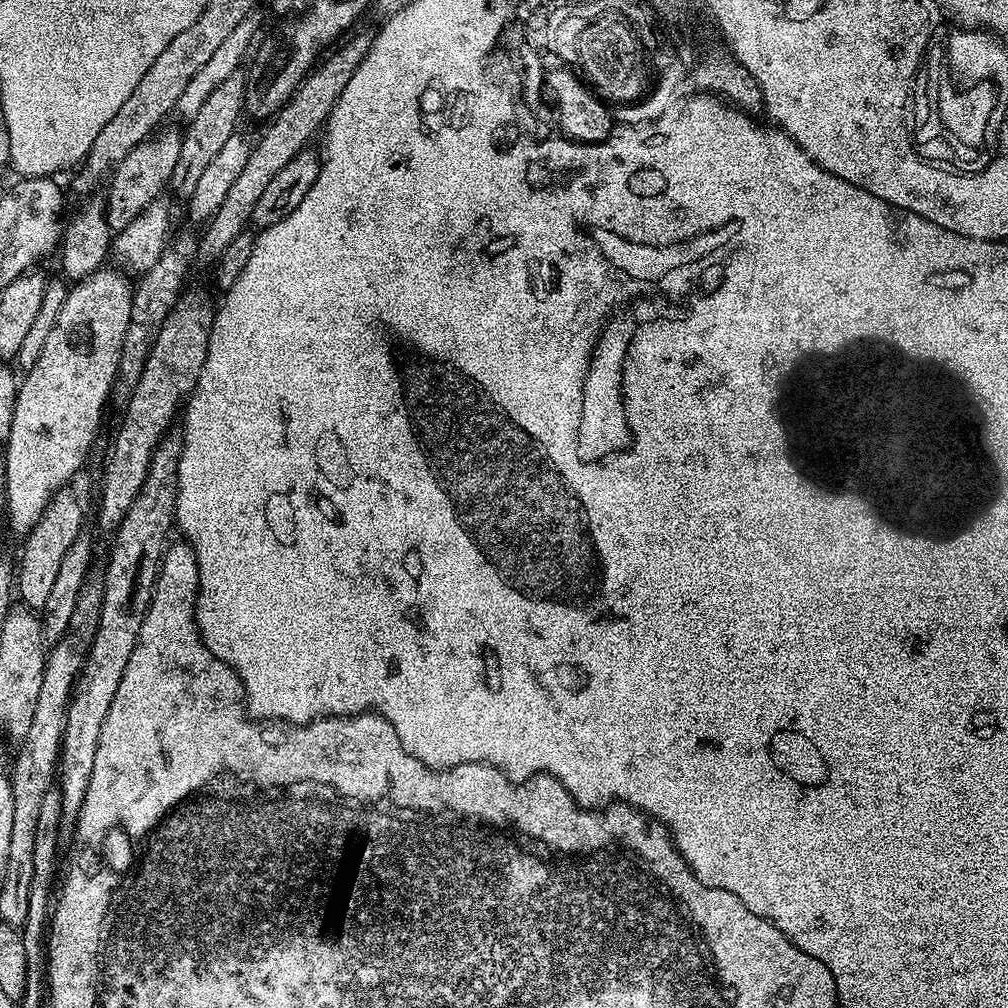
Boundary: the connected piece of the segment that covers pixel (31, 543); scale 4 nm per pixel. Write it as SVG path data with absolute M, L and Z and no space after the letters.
M69 490L57 492L55 498L46 506L42 518L32 527L27 536L23 537L24 553L18 560L18 571L14 576L14 588L18 593L18 600L21 605L33 610L42 610L46 606L46 598L50 595L50 590L54 587L54 582L58 579L58 569L62 566L62 558L66 555L66 550L74 546L74 538L85 525L84 508L80 505L80 500Z

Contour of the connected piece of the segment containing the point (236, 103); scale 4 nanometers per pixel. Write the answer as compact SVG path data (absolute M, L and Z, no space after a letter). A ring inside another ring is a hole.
M237 70L221 82L206 102L202 102L198 114L192 116L188 121L188 129L183 129L180 138L180 149L178 150L178 162L174 165L174 174L170 181L170 192L181 198L187 198L194 194L194 186L202 179L206 166L218 155L218 150L226 146L227 140L237 135L236 123L240 120L240 111L243 113L246 108L246 84L244 88L243 71Z

